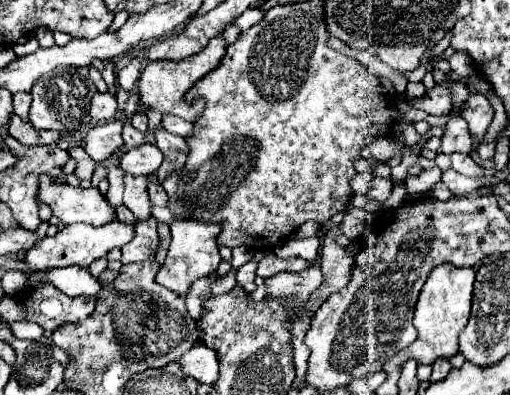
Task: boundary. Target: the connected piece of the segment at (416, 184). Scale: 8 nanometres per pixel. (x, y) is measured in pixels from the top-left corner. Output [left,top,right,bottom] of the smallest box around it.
[404,166,442,197]

